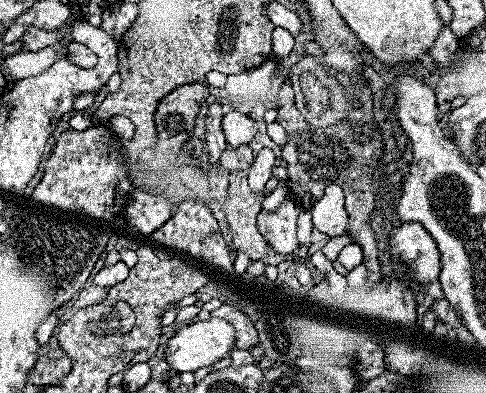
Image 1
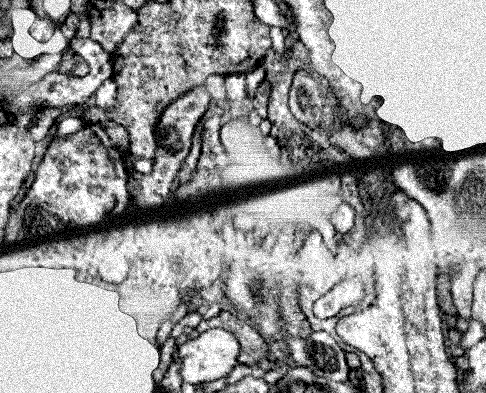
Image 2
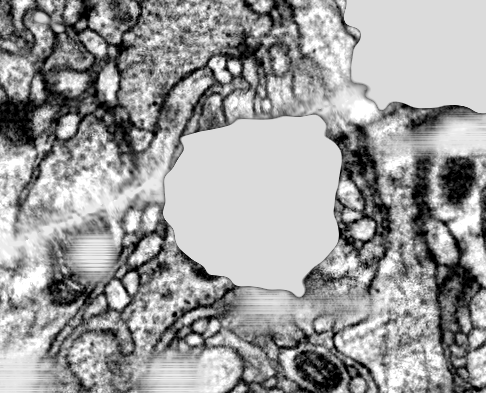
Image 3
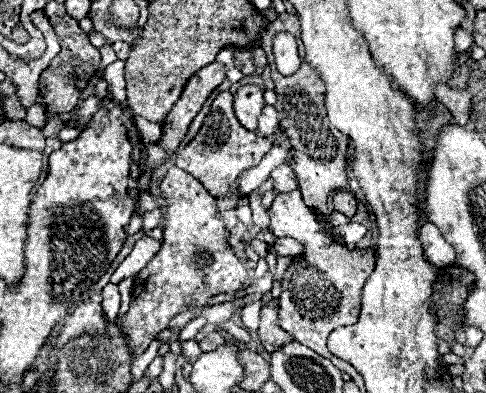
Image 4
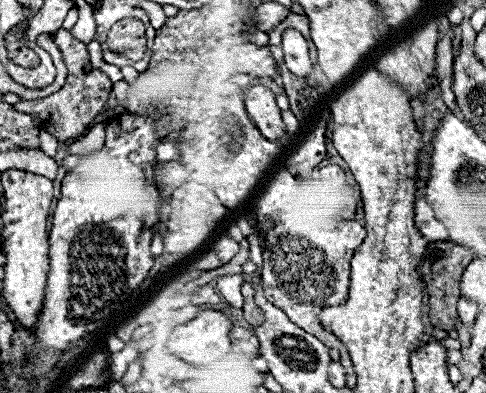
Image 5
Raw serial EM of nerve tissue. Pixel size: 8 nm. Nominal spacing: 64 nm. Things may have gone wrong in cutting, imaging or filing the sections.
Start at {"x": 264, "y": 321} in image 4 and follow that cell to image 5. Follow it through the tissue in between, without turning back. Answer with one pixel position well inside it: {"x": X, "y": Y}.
{"x": 254, "y": 315}

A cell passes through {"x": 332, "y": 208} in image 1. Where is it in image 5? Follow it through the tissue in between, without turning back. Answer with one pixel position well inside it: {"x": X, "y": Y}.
{"x": 333, "y": 177}

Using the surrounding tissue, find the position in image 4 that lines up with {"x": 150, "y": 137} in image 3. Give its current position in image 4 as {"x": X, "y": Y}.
{"x": 157, "y": 132}

